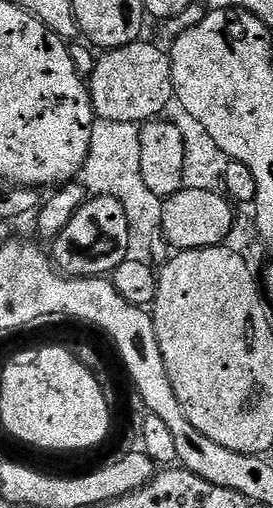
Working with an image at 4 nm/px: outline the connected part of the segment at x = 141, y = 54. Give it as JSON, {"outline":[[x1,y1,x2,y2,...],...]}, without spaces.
{"outline":[[144,43,107,49,97,59,96,69,90,77,92,111,97,117,140,126,162,116,166,104,173,97,172,57,165,49,163,52]]}

